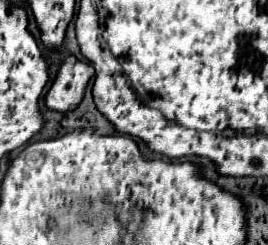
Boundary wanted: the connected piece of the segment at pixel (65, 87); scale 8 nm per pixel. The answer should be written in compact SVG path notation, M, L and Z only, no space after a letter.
M73 56L65 58L51 90L47 92L45 104L51 110L59 110L59 112L77 108L83 98L85 86L91 78L93 78L93 68L87 62L79 62Z

